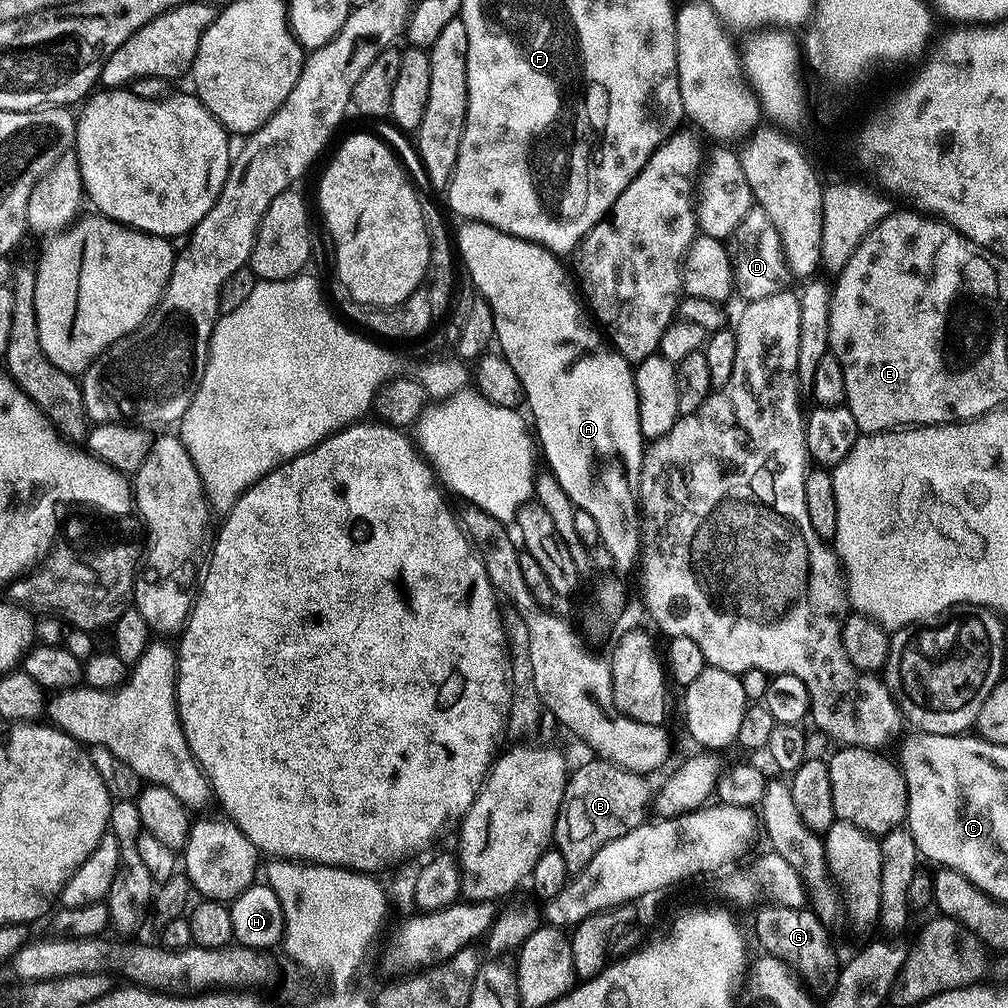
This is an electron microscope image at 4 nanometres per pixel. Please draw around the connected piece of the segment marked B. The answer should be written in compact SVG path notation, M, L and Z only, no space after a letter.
M592 758L589 764L573 771L564 788L564 800L560 803L556 819L555 851L566 858L569 873L582 869L608 842L630 834L640 824L645 823L644 811L650 808L650 792L645 777L637 772L619 768L608 760Z

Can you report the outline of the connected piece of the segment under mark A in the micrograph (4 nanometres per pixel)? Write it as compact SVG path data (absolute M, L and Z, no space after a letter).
M464 220L461 223L461 228L454 232L454 248L458 253L458 260L465 264L468 267L468 272L472 275L472 284L478 290L479 295L483 296L484 300L487 301L490 306L490 310L492 311L492 317L494 318L494 330L496 331L495 343L500 344L499 351L502 353L505 360L510 362L510 366L514 366L514 374L518 374L518 382L522 382L522 386L524 387L524 399L526 401L526 408L529 408L532 411L532 416L536 419L536 428L534 424L534 436L538 441L538 448L544 451L544 458L542 454L542 460L545 460L547 471L552 473L554 478L558 478L558 486L562 486L562 490L566 490L566 494L570 498L570 502L575 504L577 509L581 512L586 512L588 514L593 515L594 520L598 522L598 528L600 530L600 544L602 548L605 548L608 551L608 556L612 559L612 564L616 568L632 568L635 569L638 564L638 555L640 548L640 510L638 507L638 489L640 487L640 471L642 470L642 462L644 461L644 450L646 447L646 441L644 439L644 435L642 434L642 426L638 422L638 390L636 389L636 373L634 371L633 365L629 364L626 358L622 358L622 354L617 352L615 348L612 347L611 343L602 335L601 329L597 327L595 323L590 319L589 313L586 311L585 305L582 303L581 297L578 295L577 285L574 283L573 277L570 275L569 269L568 272L566 269L560 265L561 257L557 255L557 253L551 252L549 248L544 248L540 244L535 244L534 242L530 242L529 240L523 240L522 238L518 238L517 236L511 236L510 234L506 234L502 230L498 230L494 226L490 226L486 222L482 222L481 220Z

